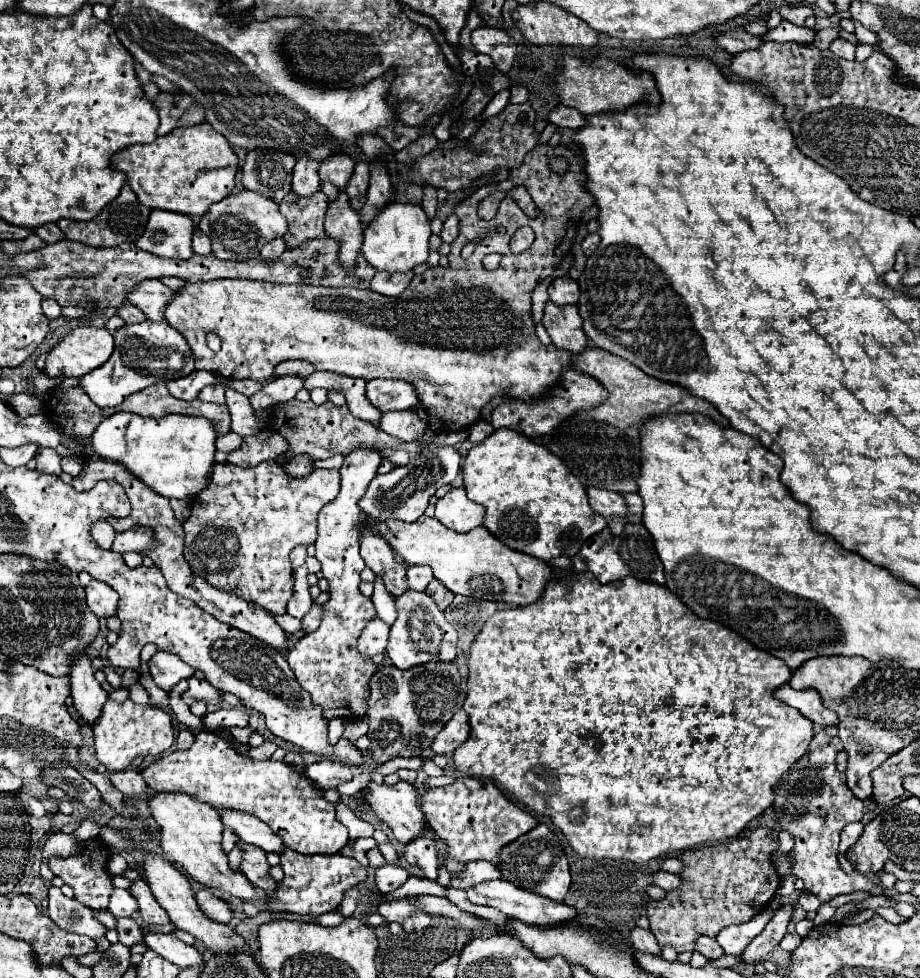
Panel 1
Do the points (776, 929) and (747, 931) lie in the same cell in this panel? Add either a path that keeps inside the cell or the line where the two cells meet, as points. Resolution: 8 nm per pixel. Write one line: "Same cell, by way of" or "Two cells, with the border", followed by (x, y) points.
Two cells, with the border (741, 956), (746, 947), (764, 930), (768, 921), (774, 917), (774, 913), (776, 913), (781, 905)

